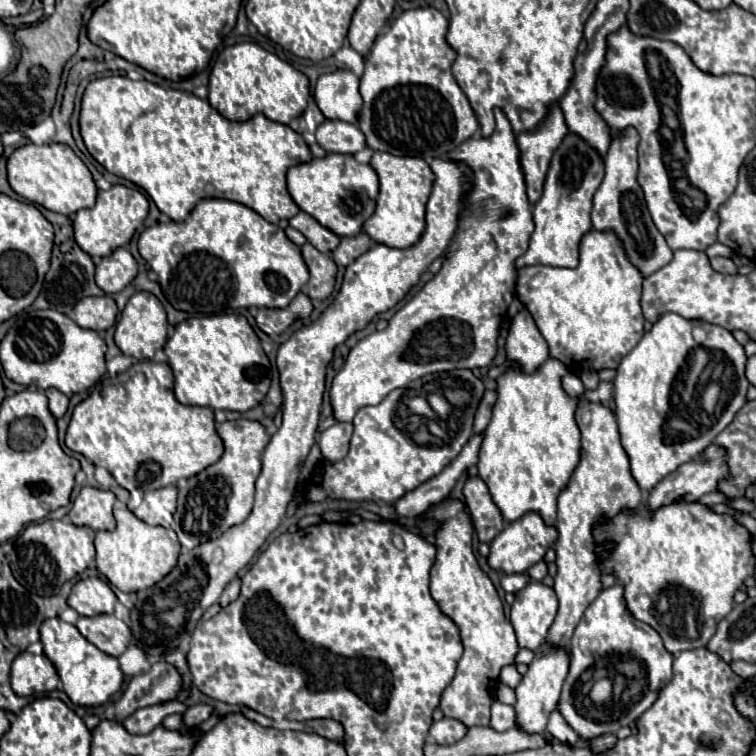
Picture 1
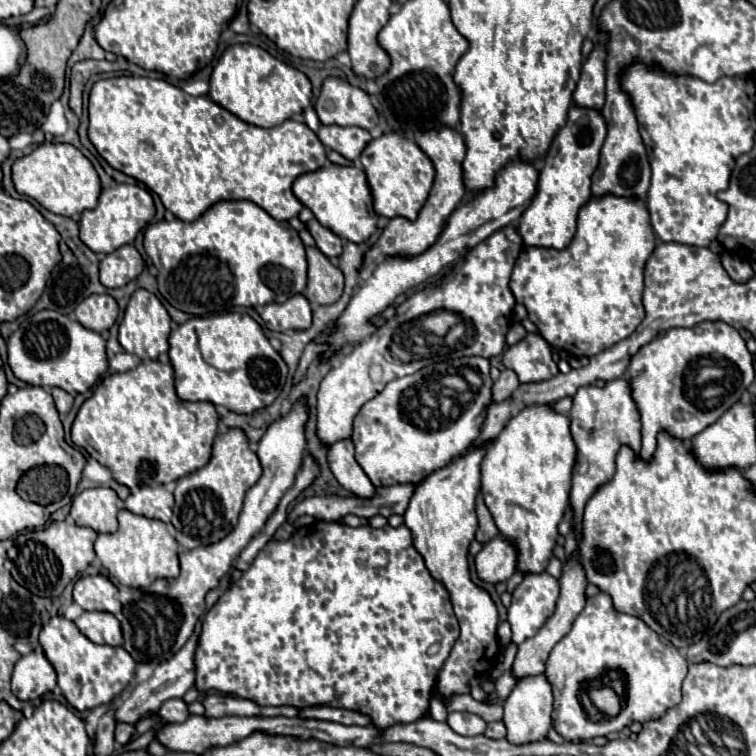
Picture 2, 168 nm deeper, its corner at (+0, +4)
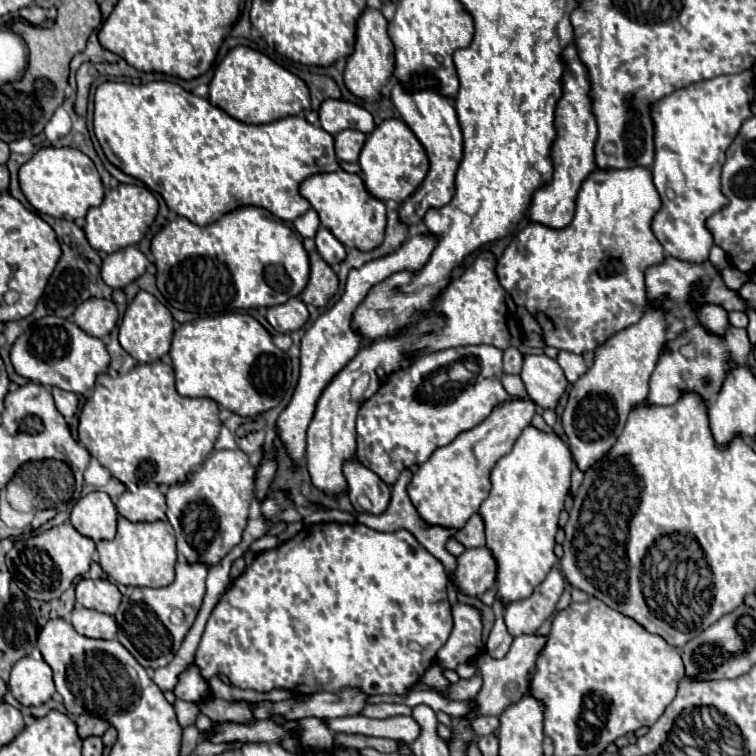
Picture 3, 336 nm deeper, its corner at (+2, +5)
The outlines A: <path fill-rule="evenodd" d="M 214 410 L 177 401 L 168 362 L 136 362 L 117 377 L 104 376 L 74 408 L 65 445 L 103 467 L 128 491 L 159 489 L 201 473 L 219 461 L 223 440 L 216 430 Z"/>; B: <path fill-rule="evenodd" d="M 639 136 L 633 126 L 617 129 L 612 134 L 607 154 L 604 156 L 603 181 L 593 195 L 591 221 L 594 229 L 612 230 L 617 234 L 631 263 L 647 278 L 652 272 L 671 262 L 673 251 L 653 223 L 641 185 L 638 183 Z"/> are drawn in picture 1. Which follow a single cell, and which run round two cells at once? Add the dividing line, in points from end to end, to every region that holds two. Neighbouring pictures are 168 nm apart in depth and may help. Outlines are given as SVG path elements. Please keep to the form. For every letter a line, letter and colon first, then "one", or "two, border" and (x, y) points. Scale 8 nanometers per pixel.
A: one
B: one

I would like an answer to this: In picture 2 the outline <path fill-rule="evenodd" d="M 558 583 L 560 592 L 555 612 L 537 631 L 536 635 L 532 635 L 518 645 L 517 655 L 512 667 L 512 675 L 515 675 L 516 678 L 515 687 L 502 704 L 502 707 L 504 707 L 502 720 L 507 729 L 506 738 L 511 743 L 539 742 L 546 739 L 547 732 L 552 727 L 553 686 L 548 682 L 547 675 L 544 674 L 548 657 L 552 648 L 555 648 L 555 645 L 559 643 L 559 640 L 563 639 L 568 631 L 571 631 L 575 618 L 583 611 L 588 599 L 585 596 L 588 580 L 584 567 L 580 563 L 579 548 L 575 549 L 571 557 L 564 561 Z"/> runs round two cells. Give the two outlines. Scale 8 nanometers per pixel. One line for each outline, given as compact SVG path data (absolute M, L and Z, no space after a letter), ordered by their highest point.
M579 548L575 549L571 557L564 561L558 583L560 592L555 612L547 619L541 629L537 631L536 635L532 635L529 639L526 639L523 643L518 645L517 655L512 667L512 675L515 675L516 679L527 678L528 675L540 675L540 673L545 672L552 648L555 648L559 640L563 639L568 631L571 631L575 618L583 611L583 608L585 608L588 599L585 596L588 580L584 572L584 567L582 563L580 563Z
M540 673L516 679L515 687L505 698L502 707L504 707L502 720L507 729L506 738L511 743L523 744L546 739L547 732L552 727L554 708L553 686L548 682L547 675Z

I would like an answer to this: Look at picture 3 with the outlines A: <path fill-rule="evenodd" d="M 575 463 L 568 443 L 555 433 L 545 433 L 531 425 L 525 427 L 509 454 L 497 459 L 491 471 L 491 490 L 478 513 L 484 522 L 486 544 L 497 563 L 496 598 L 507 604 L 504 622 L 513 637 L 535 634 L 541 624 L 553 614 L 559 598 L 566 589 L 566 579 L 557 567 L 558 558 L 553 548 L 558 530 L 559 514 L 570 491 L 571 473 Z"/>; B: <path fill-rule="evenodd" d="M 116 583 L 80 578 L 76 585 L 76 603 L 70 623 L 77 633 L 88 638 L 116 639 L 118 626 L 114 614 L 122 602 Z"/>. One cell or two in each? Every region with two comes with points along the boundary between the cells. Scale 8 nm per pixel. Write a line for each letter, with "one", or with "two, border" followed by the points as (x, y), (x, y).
A: two, border (556, 565), (546, 573), (544, 578), (527, 597), (512, 601), (508, 605)
B: two, border (77, 606), (89, 607), (102, 613), (113, 615)

